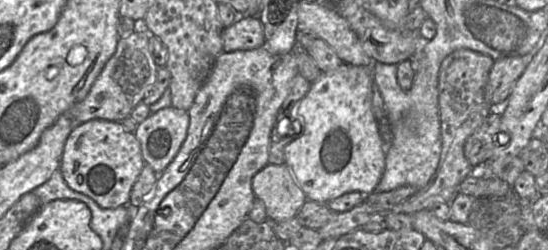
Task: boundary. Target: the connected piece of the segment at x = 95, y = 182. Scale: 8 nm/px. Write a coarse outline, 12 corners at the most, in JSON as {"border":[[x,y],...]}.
{"border":[[92,119],[60,170],[102,208],[129,204],[144,164],[135,133]]}

